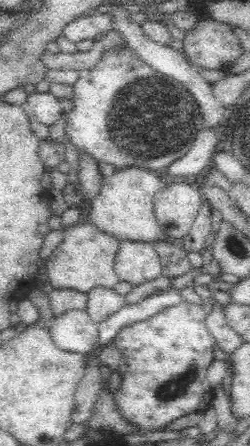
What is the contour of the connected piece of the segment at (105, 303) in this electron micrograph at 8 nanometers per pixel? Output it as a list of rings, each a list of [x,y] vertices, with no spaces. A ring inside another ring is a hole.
[[[94,287],[87,293],[88,302],[86,312],[94,323],[102,323],[110,315],[120,311],[127,304],[125,296],[116,292],[116,290],[107,287]]]

